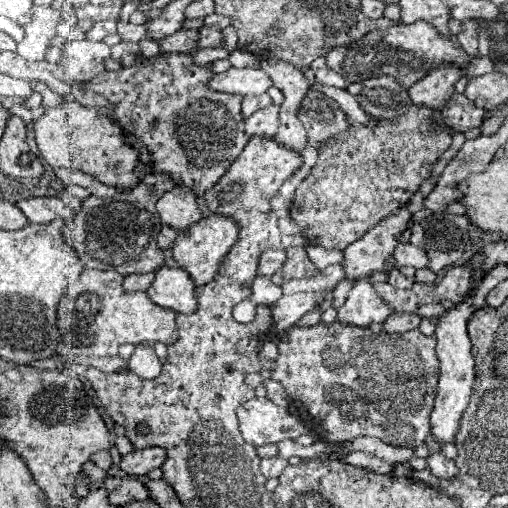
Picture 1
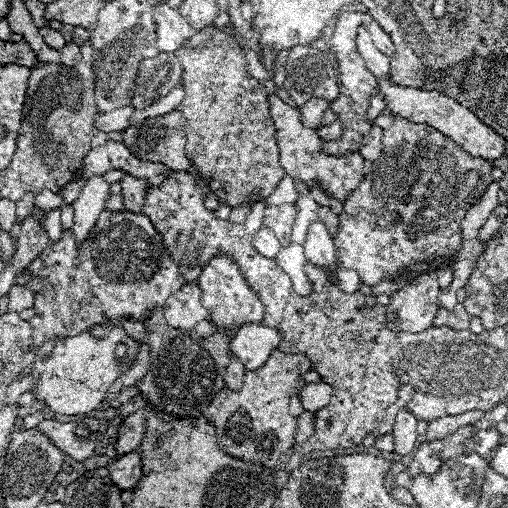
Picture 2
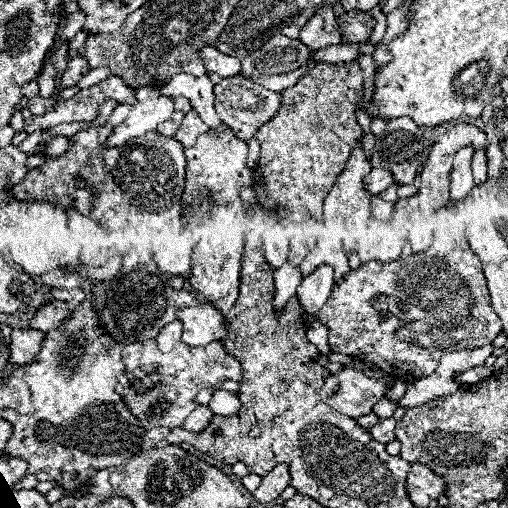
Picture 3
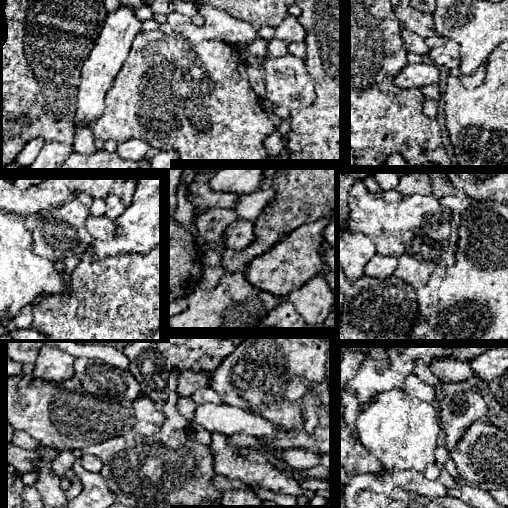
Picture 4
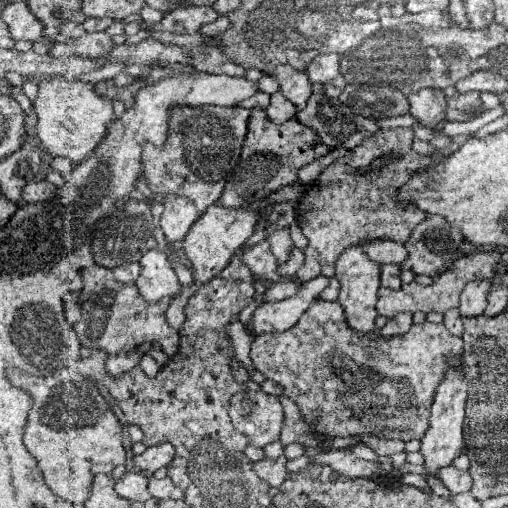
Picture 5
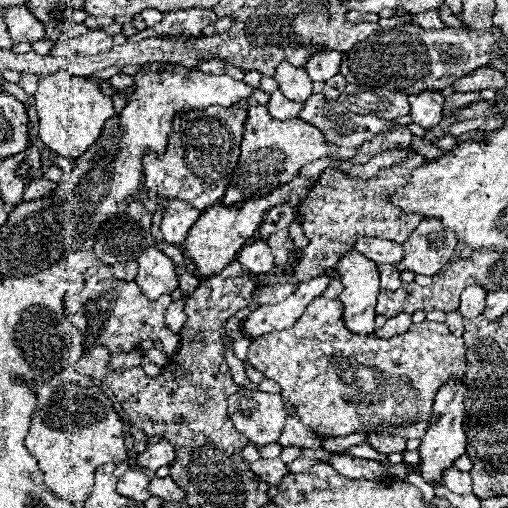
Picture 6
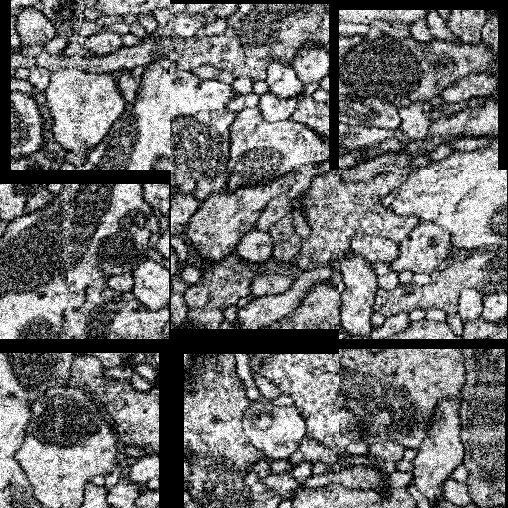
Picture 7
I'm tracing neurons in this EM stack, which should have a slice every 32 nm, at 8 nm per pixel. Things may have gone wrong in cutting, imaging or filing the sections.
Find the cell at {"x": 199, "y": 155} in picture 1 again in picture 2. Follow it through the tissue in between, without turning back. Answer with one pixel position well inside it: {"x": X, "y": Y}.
{"x": 126, "y": 270}

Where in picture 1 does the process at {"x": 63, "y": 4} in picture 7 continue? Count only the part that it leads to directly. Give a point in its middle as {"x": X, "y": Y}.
{"x": 45, "y": 18}

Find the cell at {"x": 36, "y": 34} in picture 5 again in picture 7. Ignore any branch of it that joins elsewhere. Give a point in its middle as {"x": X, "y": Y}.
{"x": 35, "y": 30}

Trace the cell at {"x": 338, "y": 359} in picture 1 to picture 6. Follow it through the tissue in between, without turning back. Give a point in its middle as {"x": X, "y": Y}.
{"x": 340, "y": 384}

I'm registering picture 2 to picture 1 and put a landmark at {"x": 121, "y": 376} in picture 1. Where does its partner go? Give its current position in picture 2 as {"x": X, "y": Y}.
{"x": 318, "y": 423}

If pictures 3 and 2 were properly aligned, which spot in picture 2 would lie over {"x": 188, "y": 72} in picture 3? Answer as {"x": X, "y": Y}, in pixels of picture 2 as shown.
{"x": 96, "y": 146}

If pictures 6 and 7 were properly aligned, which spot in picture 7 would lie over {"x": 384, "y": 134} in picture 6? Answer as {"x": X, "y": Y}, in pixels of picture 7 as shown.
{"x": 374, "y": 144}

